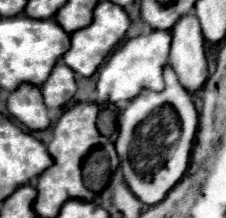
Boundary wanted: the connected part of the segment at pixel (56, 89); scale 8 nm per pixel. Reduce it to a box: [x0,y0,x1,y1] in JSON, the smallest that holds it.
[40,62,76,108]

